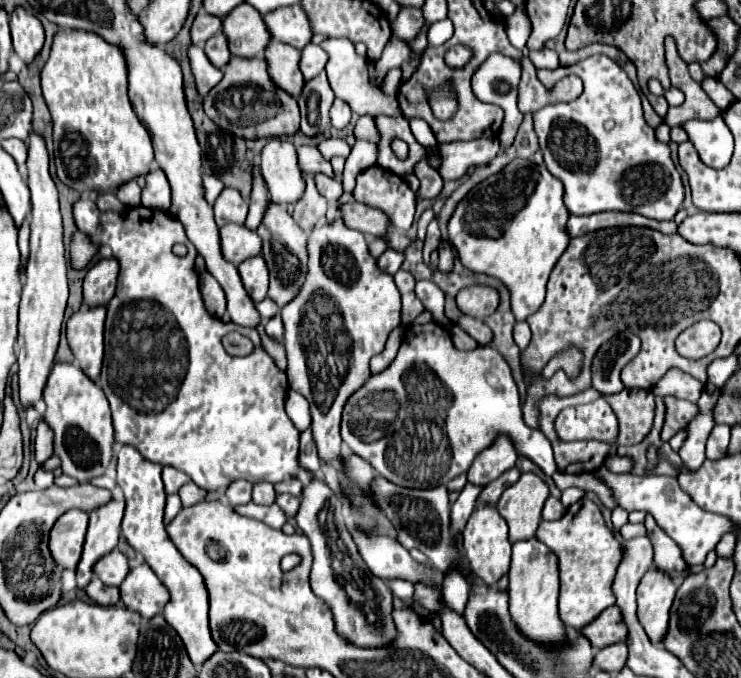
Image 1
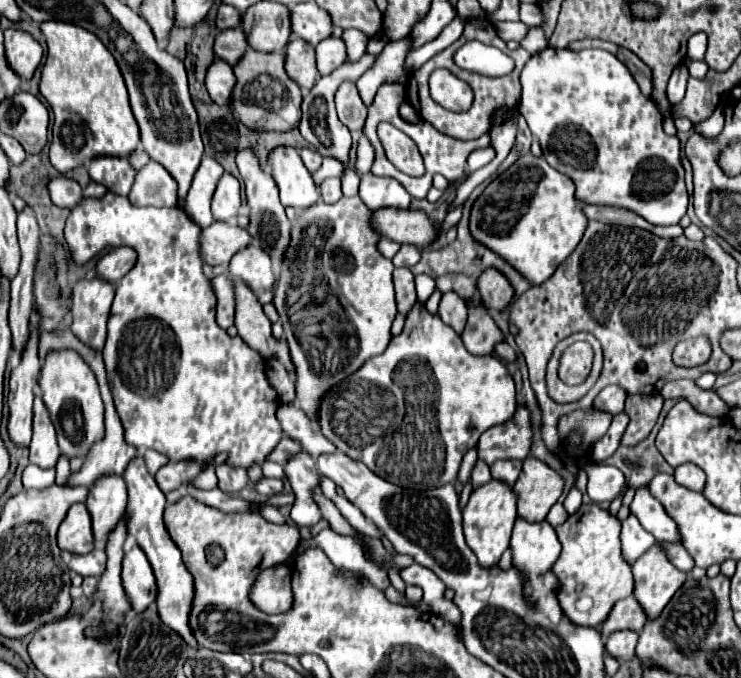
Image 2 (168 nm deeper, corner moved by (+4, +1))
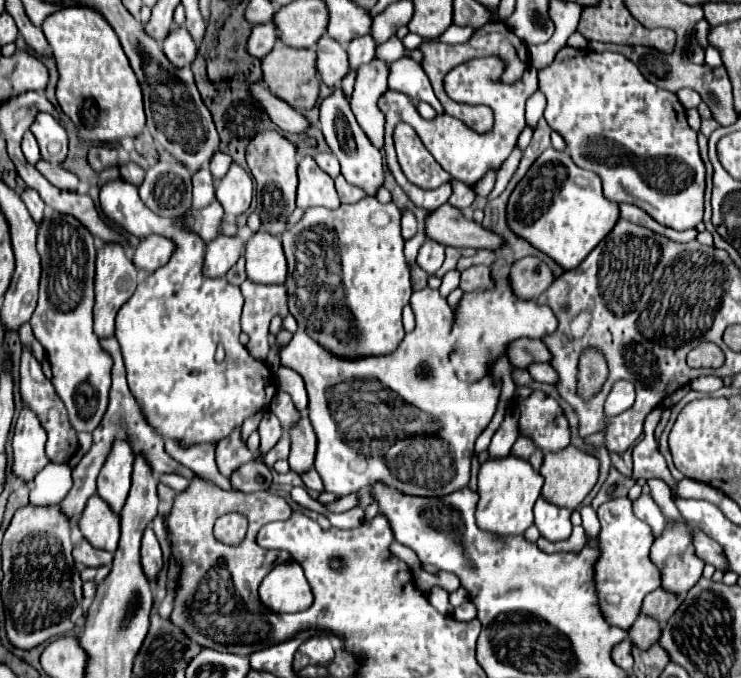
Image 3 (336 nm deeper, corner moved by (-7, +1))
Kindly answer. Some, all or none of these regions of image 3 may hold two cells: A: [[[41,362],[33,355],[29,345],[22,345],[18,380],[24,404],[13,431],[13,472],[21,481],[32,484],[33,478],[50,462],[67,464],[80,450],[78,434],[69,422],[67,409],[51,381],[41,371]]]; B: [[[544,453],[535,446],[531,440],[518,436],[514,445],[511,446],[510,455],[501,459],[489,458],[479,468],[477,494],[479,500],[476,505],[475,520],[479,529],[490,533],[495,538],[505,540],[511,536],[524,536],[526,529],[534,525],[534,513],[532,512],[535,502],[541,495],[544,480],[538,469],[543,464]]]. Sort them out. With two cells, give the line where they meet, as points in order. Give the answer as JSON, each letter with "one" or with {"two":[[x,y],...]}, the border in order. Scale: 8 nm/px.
{"A":{"two":[[24,406],[28,406],[35,413],[46,433],[43,450],[45,456],[50,461]]},"B":{"two":[[510,455],[512,454],[526,461],[537,471]]}}

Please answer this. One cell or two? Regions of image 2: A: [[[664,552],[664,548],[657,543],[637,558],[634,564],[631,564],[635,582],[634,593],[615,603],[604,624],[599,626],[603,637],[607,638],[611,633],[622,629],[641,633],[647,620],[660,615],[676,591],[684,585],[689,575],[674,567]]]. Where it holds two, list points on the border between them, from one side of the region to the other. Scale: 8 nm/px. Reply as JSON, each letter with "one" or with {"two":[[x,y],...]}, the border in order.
{"A":{"two":[[633,593],[641,606],[648,619]]}}

